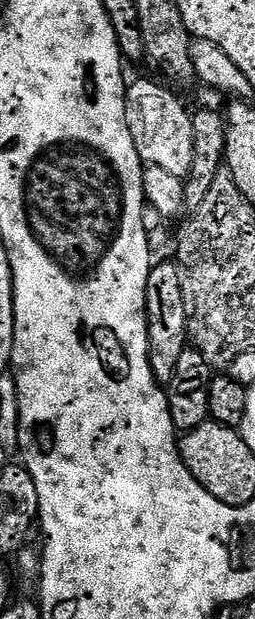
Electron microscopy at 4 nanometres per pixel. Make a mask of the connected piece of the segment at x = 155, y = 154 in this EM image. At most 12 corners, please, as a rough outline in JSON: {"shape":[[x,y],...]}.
{"shape":[[156,82],[127,87],[140,159],[187,179],[192,114]]}

